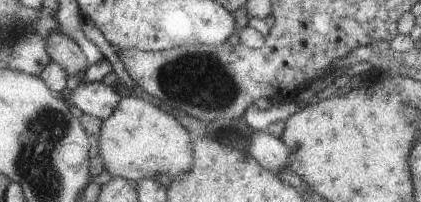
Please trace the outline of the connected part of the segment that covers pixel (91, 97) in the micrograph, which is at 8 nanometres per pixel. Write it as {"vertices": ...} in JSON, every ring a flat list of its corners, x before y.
{"vertices":[[89,82,76,86,74,90,64,93,69,105,74,105,83,114,93,118,106,119,121,98,110,86,102,82]]}

